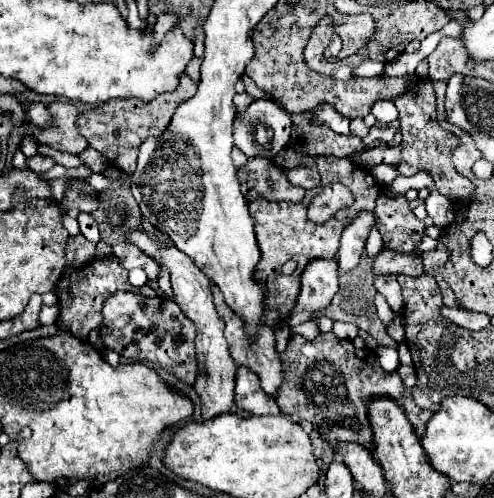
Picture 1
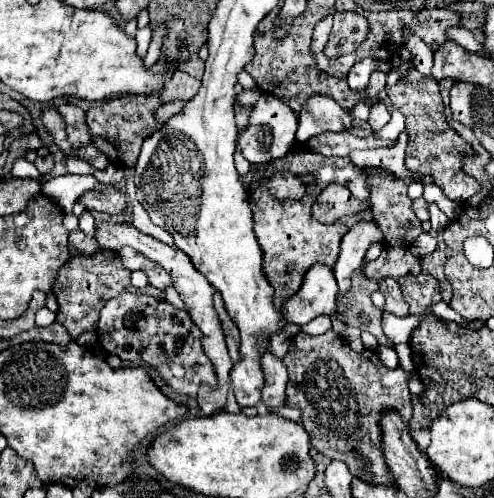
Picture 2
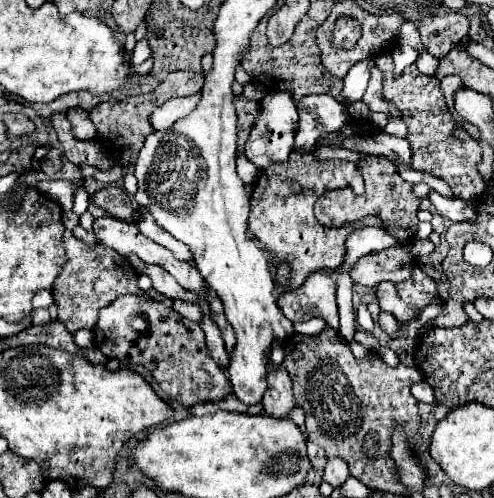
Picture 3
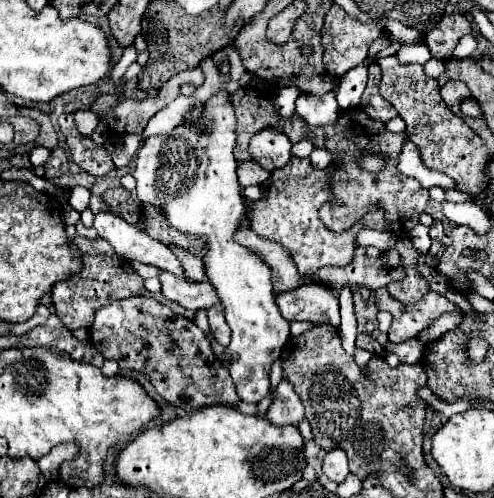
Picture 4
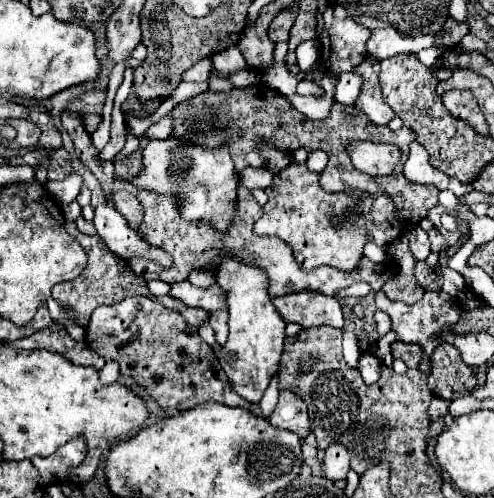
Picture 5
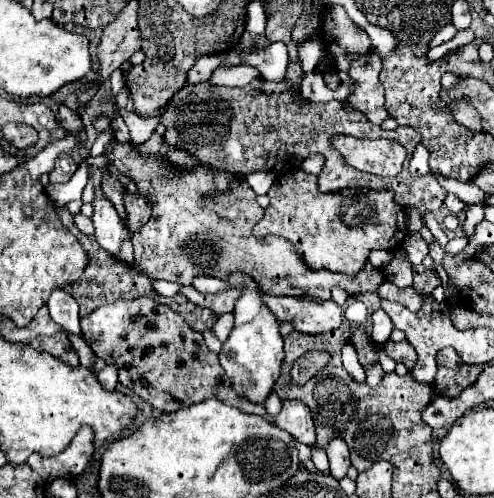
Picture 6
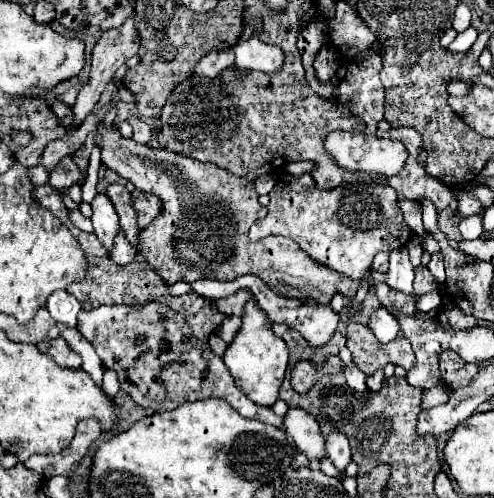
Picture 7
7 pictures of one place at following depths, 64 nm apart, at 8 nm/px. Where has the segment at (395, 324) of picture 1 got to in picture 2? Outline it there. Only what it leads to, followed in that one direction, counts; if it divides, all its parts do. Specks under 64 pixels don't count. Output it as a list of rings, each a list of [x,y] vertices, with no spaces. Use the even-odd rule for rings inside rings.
[[[388,312],[382,314],[382,330],[394,344],[408,342],[412,338],[412,332],[420,326],[420,322],[422,322],[422,316],[400,318],[400,316],[394,316]]]

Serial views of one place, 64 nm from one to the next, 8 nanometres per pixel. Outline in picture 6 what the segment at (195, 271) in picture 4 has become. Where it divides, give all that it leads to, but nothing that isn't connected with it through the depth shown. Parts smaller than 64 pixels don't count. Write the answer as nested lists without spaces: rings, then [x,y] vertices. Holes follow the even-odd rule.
[[[198,276],[192,286],[202,292],[202,294],[216,294],[216,292],[224,292],[228,288],[232,288],[228,282],[218,280],[218,278],[210,278],[210,276]]]

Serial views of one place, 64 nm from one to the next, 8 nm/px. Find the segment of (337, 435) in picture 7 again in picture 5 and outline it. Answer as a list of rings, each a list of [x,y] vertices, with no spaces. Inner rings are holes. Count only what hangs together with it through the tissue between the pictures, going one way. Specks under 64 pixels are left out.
[[[330,444],[326,448],[326,458],[324,458],[324,476],[330,480],[342,480],[346,478],[350,470],[350,456],[348,450],[342,444]]]

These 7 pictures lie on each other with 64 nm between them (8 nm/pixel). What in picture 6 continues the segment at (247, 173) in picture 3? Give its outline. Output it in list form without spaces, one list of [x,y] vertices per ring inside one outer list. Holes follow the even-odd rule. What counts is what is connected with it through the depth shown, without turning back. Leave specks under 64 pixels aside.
[[[254,172],[254,174],[246,176],[246,180],[256,194],[266,194],[270,190],[270,186],[274,184],[274,174],[272,172]]]

